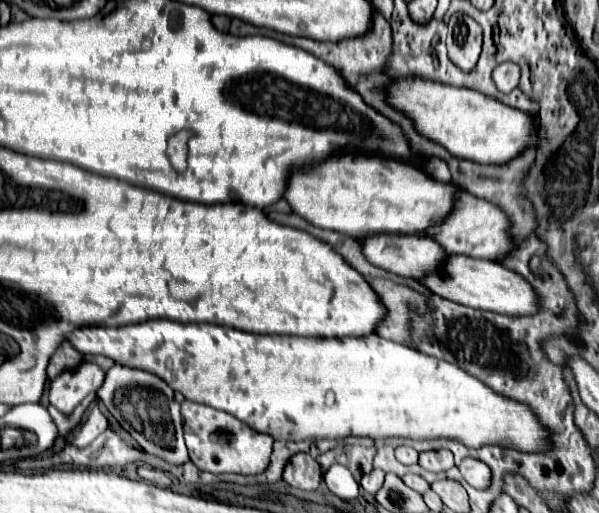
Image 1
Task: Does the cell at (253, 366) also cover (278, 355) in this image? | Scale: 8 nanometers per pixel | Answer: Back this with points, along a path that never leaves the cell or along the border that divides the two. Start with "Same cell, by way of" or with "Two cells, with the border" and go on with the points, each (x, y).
Same cell, by way of (269, 377)

